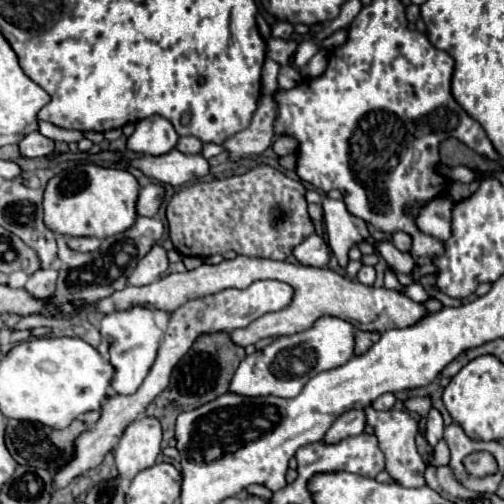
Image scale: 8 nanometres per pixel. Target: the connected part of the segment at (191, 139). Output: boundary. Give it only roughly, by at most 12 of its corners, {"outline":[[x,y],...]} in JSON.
{"outline":[[182,136],[176,146],[182,154],[200,154],[196,136]]}

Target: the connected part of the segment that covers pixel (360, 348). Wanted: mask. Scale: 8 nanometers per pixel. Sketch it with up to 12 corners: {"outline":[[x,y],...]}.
{"outline":[[356,332],[354,354],[364,354],[376,340],[378,332]]}

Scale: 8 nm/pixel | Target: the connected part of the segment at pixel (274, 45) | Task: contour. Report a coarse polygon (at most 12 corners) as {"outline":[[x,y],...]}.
{"outline":[[268,40],[268,58],[280,66],[296,50],[296,40]]}

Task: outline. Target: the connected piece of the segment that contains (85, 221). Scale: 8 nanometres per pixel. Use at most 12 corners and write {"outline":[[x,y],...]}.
{"outline":[[78,166],[48,180],[44,224],[102,240],[138,218],[128,170]]}

